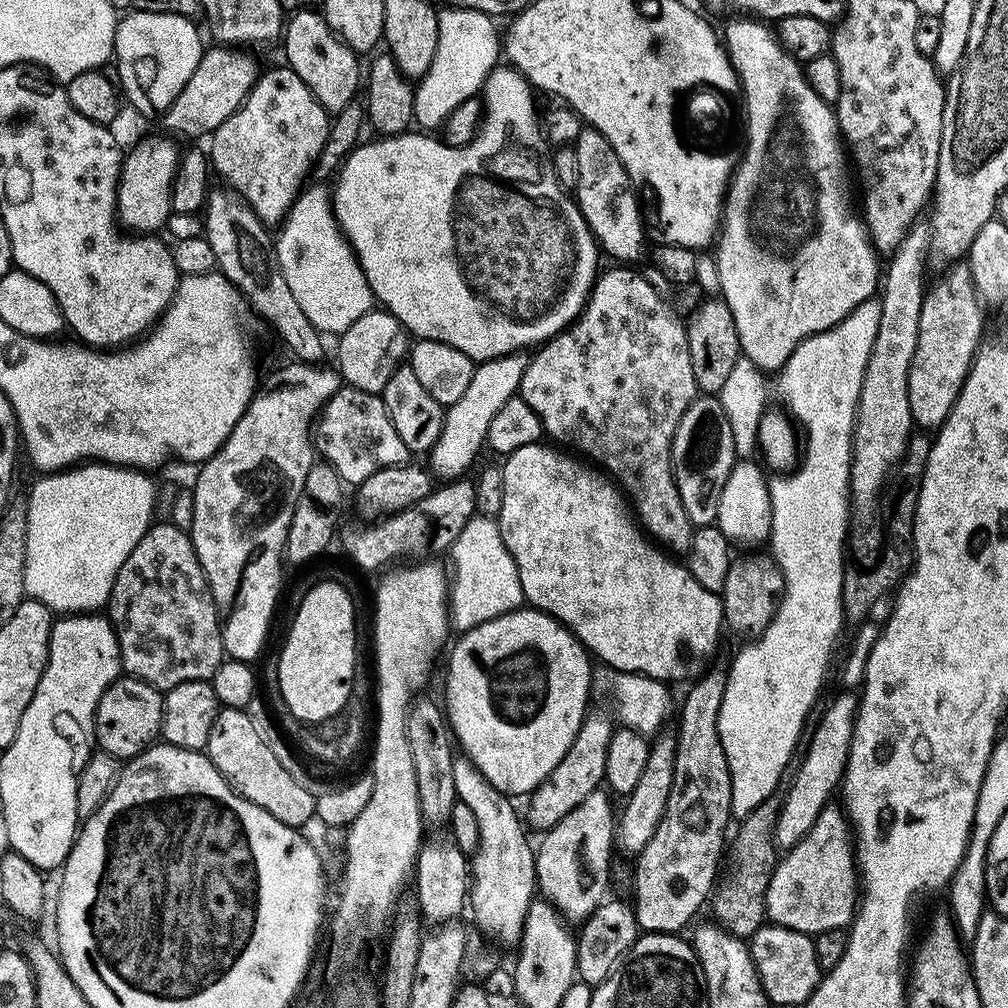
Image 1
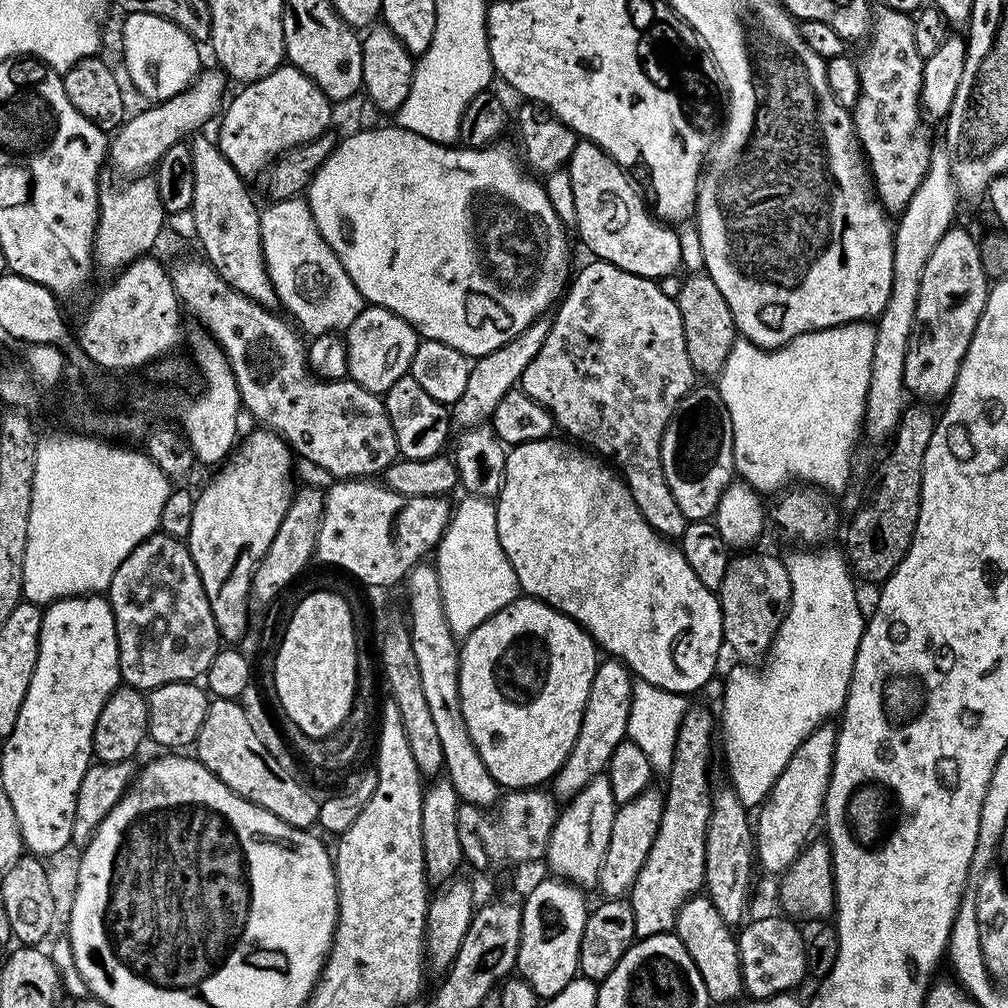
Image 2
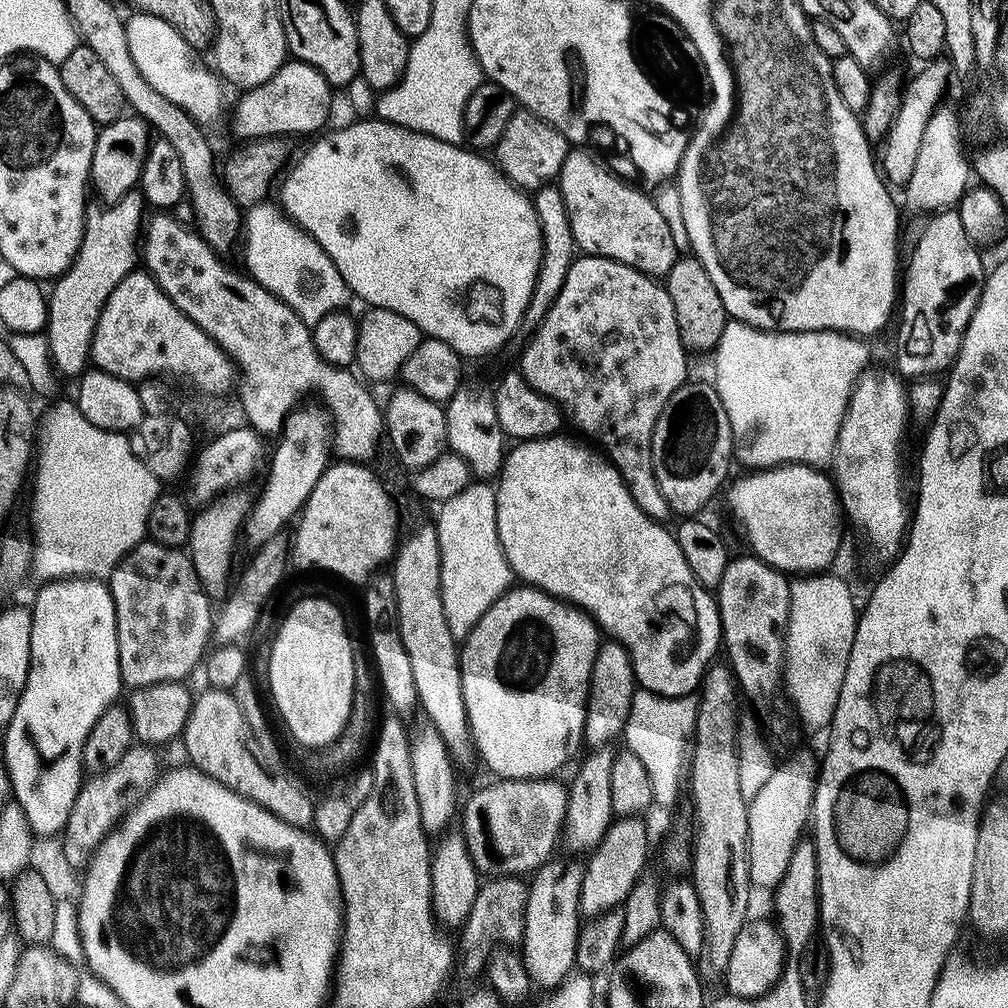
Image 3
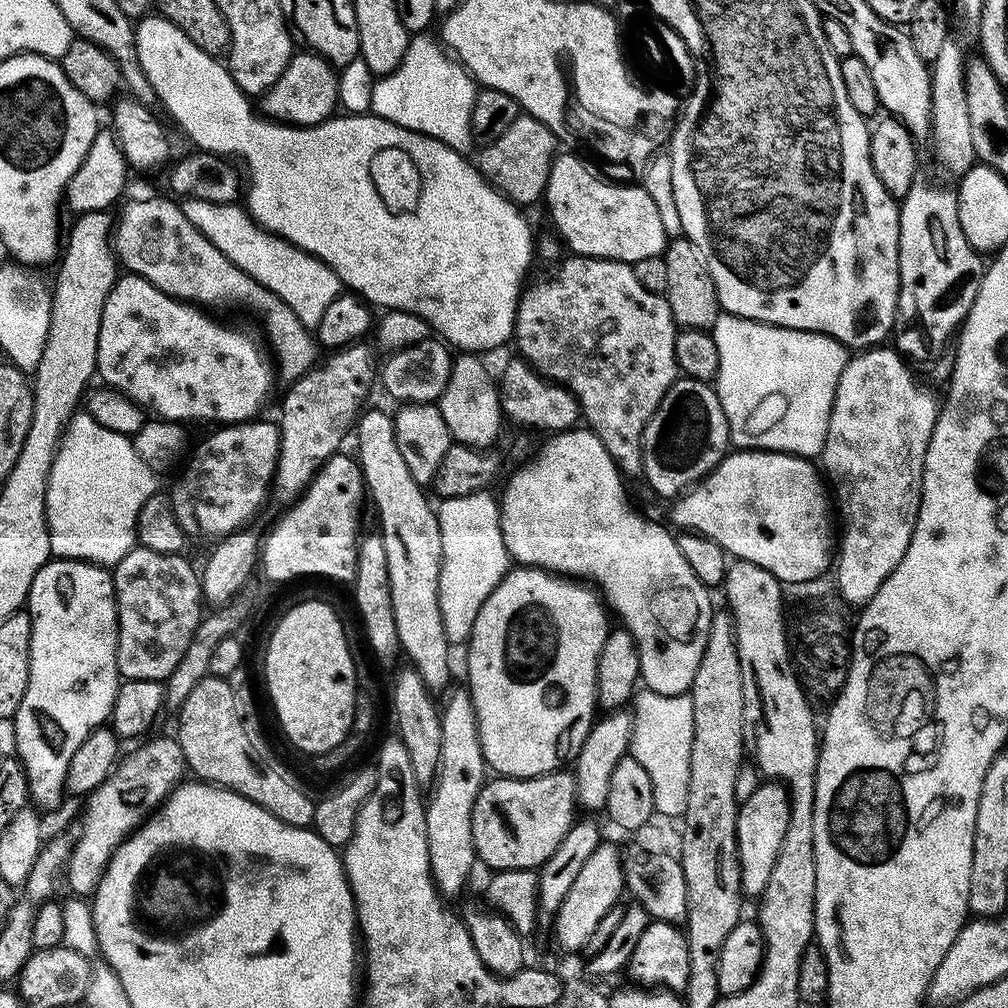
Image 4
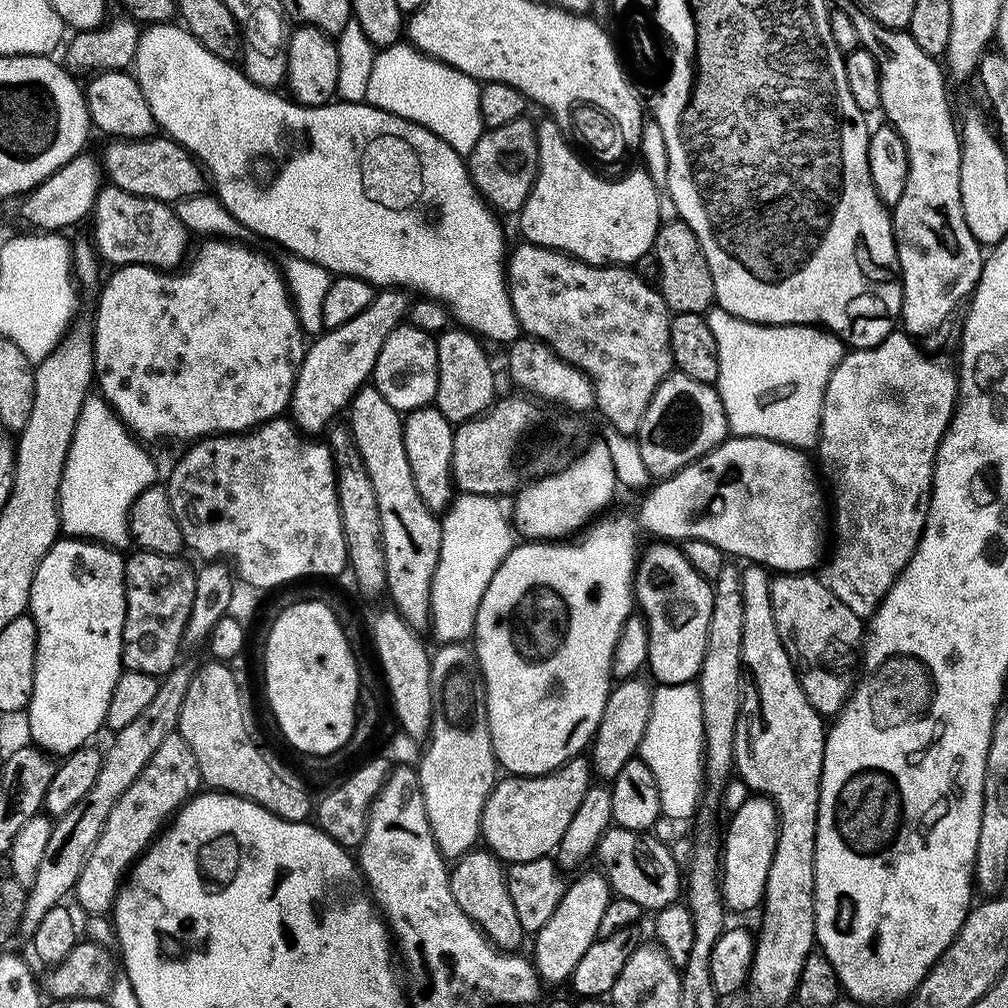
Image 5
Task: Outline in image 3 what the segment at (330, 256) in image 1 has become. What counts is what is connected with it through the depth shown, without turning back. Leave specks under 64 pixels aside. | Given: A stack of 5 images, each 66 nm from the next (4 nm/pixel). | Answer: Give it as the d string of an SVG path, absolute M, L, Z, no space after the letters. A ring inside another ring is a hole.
M261 202L243 213L242 244L243 240L243 267L247 275L264 288L269 288L308 325L316 325L331 312L343 309L344 303L350 300L346 282L342 274L338 274L338 266L334 266L326 250L322 250L320 243L309 232L303 232L295 220L275 203Z

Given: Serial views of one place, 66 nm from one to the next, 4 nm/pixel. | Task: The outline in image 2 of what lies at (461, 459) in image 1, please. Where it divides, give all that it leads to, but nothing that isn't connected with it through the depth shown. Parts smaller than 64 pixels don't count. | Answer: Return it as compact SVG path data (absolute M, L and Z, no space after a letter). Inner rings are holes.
M542 315L531 323L526 330L519 332L510 342L503 345L498 350L491 351L490 354L480 356L470 367L470 378L466 378L466 390L462 390L462 398L458 398L456 403L451 405L450 416L453 421L461 424L461 429L473 428L476 424L483 424L491 421L494 414L494 406L502 402L502 397L511 388L517 387L522 378L522 370L530 366L534 356L542 348L542 343L549 334L552 325L549 315Z

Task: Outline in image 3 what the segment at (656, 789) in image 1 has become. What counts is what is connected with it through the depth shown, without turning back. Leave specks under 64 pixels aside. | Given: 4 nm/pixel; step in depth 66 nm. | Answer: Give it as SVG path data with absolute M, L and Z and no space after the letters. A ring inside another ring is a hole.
M640 816L613 819L599 844L591 849L587 857L589 860L586 860L580 896L580 911L585 917L600 916L611 908L619 909L623 905L636 881L641 879L643 872L640 871L648 860L648 849L647 826Z

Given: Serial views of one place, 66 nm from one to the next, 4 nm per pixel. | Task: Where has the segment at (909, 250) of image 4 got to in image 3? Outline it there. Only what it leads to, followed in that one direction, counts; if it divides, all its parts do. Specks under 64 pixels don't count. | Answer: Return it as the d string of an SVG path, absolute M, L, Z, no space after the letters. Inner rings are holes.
M959 211L937 212L929 220L932 221L921 230L908 256L908 269L902 272L902 303L898 308L900 325L896 328L896 344L900 349L896 352L895 371L909 381L920 376L940 376L951 369L960 353L964 331L978 306L986 279L986 267L980 261L981 249L967 236Z

